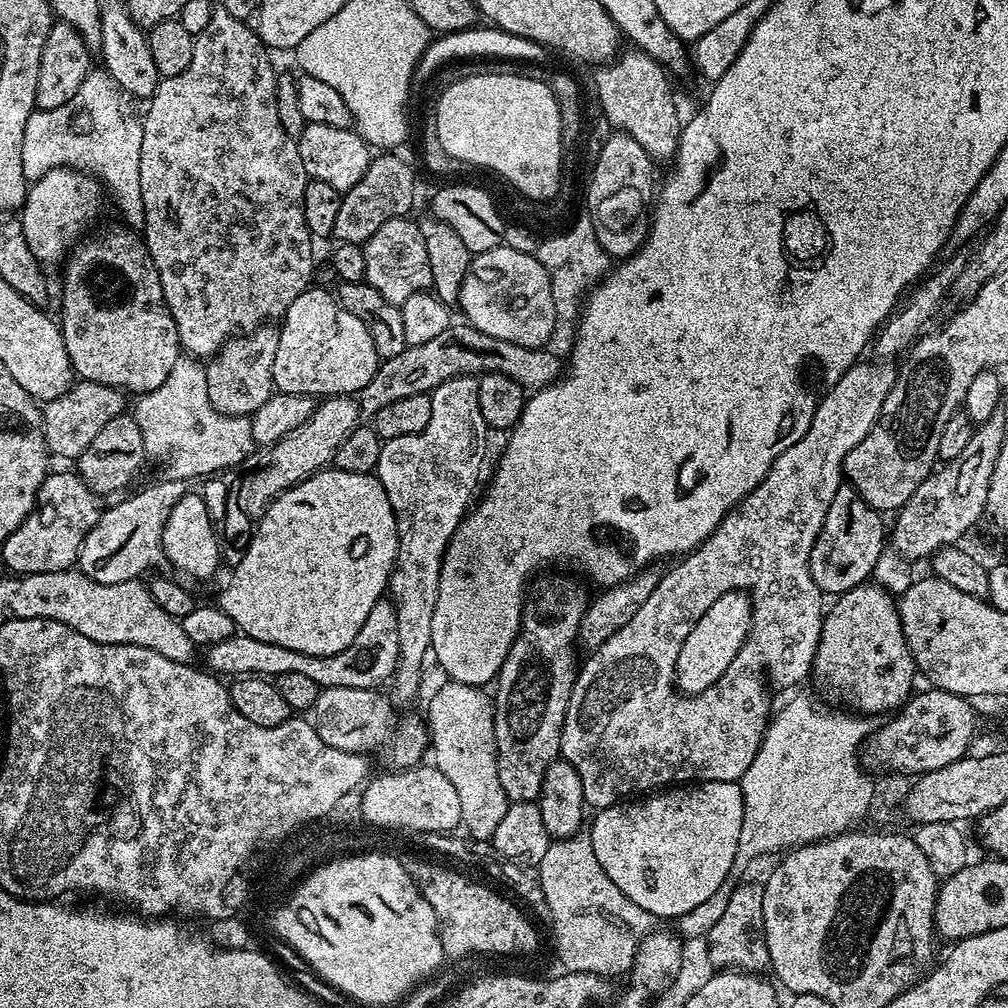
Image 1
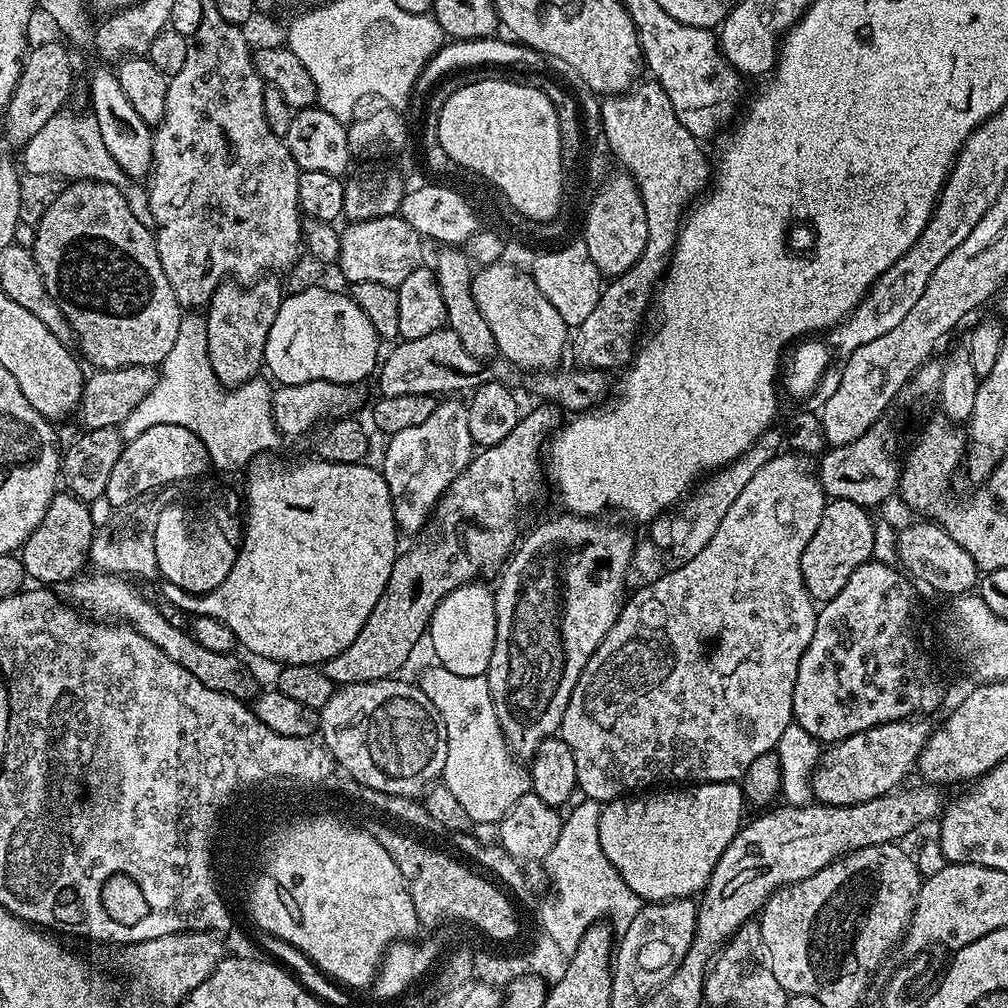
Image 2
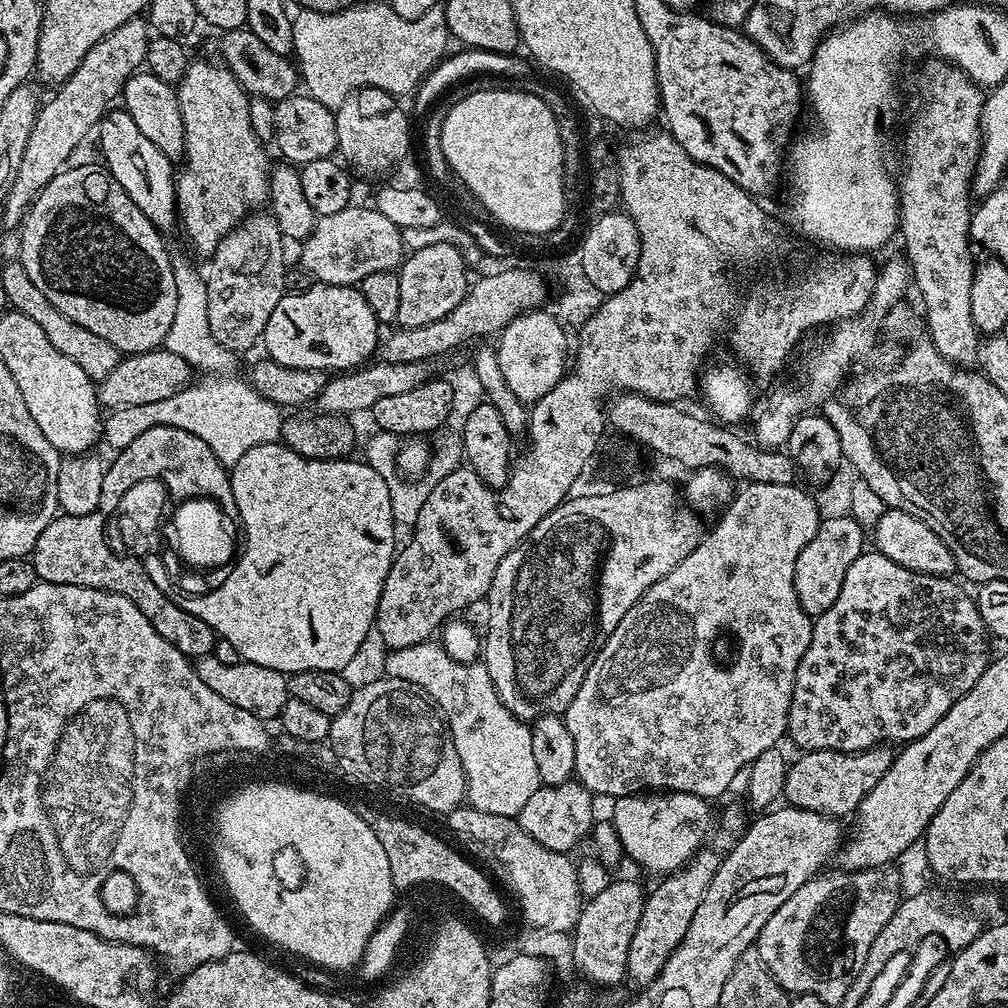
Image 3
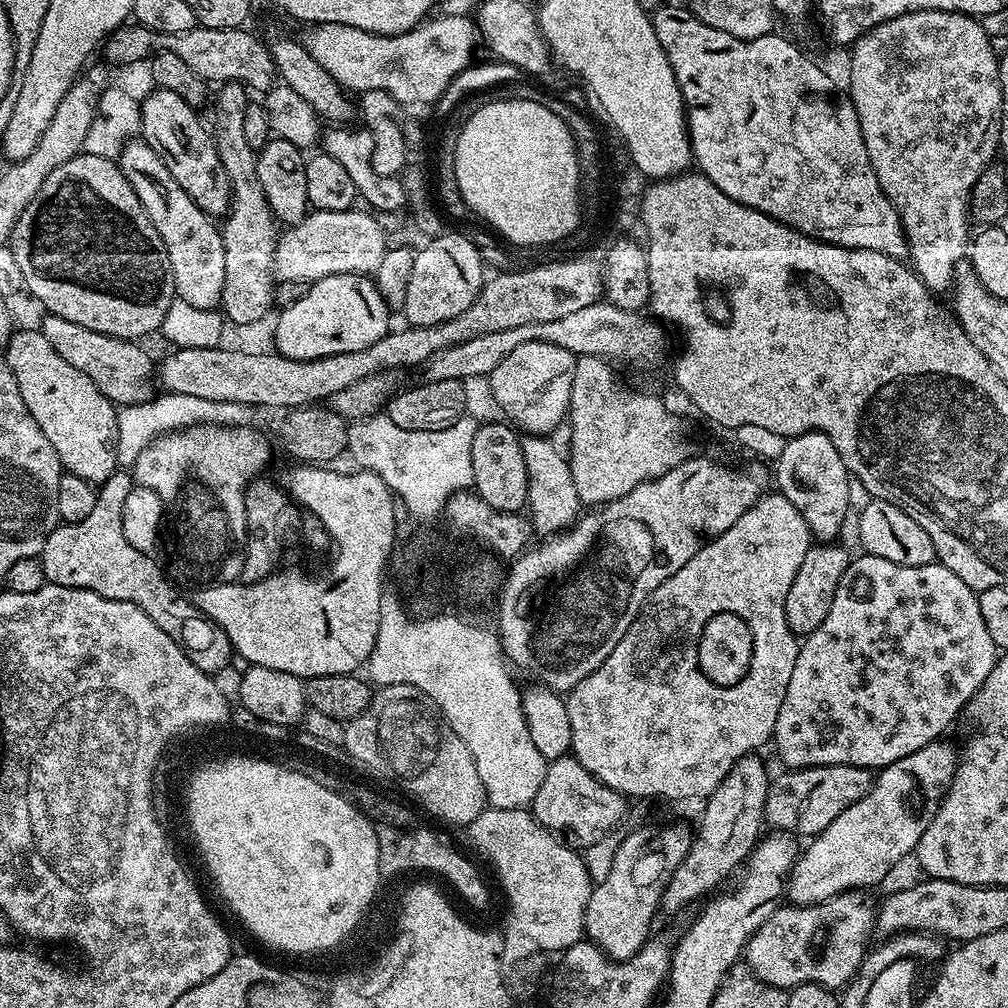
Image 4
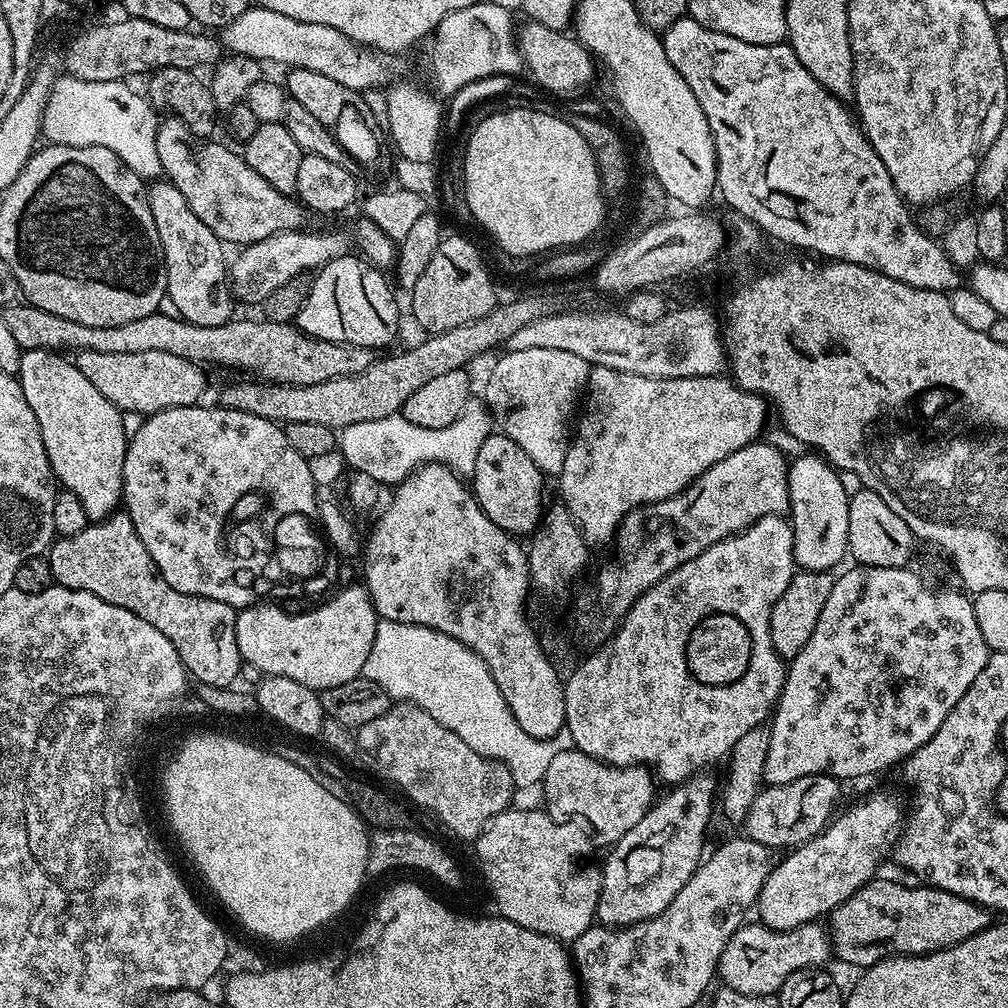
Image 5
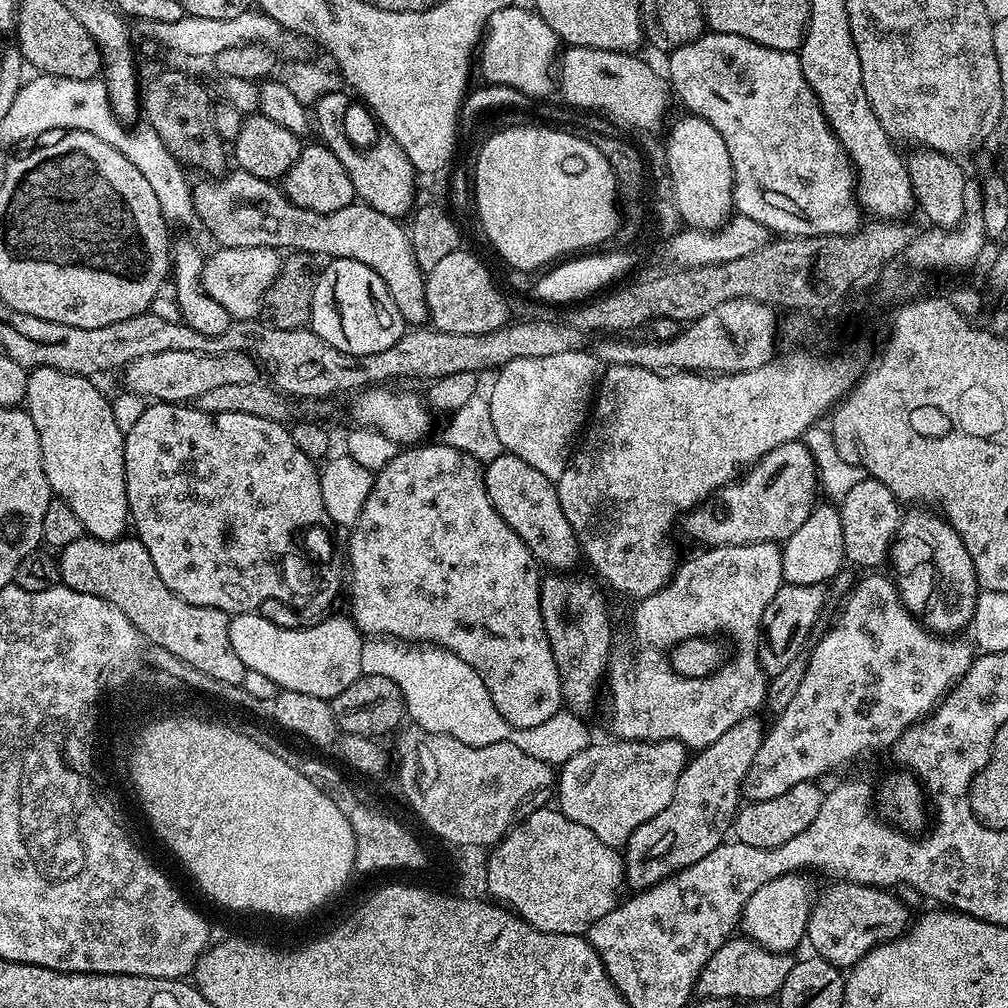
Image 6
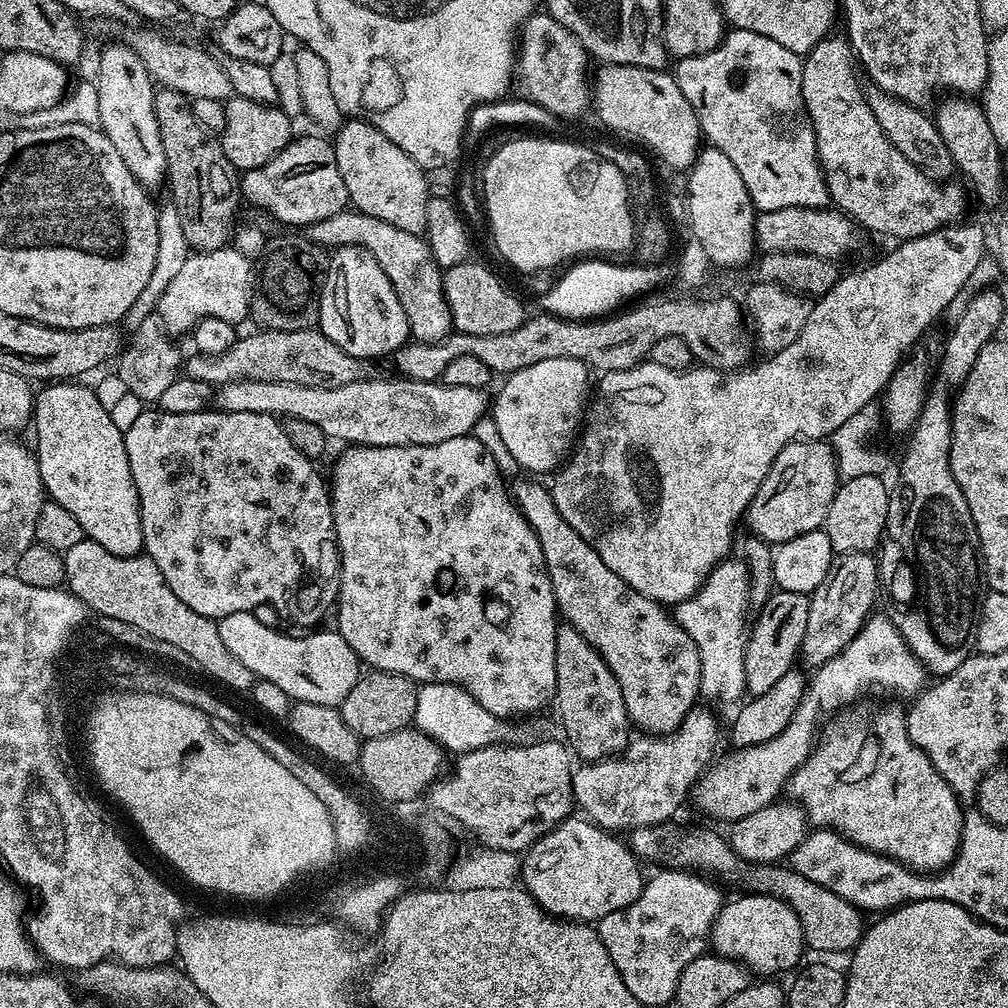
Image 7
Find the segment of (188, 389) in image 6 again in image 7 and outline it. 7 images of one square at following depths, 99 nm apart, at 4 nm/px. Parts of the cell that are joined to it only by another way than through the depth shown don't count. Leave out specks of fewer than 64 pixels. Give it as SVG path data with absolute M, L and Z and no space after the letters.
M260 328L255 331L249 336L241 335L234 342L234 346L230 346L230 350L217 356L189 355L186 360L186 375L213 386L235 380L258 380L314 387L344 386L365 379L369 375L369 365L365 361L346 354L319 329L270 331Z

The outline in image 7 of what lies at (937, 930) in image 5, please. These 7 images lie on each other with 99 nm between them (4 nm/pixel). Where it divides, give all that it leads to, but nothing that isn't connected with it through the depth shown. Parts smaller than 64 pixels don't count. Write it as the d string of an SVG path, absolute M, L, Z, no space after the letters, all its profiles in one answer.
M675 823L656 824L653 828L633 828L630 833L632 853L641 861L653 860L656 866L679 868L709 878L719 878L725 885L741 884L741 889L757 896L773 896L784 900L798 914L798 922L802 926L805 945L816 952L851 953L866 927L865 917L846 898L838 898L834 890L826 890L826 886L818 886L818 882L810 882L810 878L802 878L783 863L749 864L733 850L723 835L711 832L708 828L675 828Z

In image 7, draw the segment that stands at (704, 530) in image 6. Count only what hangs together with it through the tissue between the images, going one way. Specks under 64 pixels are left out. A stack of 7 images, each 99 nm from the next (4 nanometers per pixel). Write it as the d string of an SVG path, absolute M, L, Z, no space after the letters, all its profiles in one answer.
M794 440L774 458L762 486L758 486L758 494L754 494L751 506L746 513L746 524L752 527L751 535L764 541L769 546L779 546L800 535L814 532L824 527L824 519L830 510L830 502L834 502L834 494L838 487L838 471L836 455L831 443L824 440Z

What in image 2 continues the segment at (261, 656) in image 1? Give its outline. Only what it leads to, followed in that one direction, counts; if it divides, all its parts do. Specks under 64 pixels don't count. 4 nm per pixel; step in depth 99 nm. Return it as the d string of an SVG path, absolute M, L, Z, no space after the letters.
M540 406L532 413L525 415L498 442L489 448L480 448L472 457L472 461L450 482L450 486L444 492L442 499L436 504L434 519L427 529L428 540L413 546L409 552L401 551L397 555L394 566L390 570L390 578L386 582L386 590L382 590L382 598L374 602L374 610L370 610L370 618L366 618L366 626L358 630L358 638L350 642L342 654L324 661L322 667L326 678L330 678L333 686L345 684L361 684L371 680L387 680L395 677L396 672L408 660L408 655L416 648L420 639L425 639L429 631L434 610L446 598L463 584L471 584L483 574L487 568L503 565L510 553L517 547L518 535L516 536L516 519L520 516L523 508L528 508L540 496L544 484L540 479L545 479L546 464L542 459L542 453L549 443L550 437L561 427L561 409L556 406Z

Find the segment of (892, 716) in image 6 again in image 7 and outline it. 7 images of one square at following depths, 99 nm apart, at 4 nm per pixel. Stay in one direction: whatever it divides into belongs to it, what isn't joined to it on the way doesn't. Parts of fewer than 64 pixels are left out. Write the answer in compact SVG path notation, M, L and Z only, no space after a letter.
M873 614L869 616L862 626L862 630L858 630L858 634L843 650L834 654L834 658L830 658L830 662L826 662L811 673L802 702L798 702L798 710L794 710L794 718L790 718L786 730L782 730L782 734L774 734L774 738L761 744L736 748L731 750L732 752L726 753L724 757L721 755L696 781L690 793L691 799L693 801L696 799L697 806L706 815L713 816L716 820L728 820L727 822L741 820L746 818L746 814L754 814L754 810L762 810L762 806L777 803L779 796L776 795L785 791L788 779L792 777L794 770L798 770L798 766L802 766L802 762L806 762L806 758L811 754L818 739L818 729L822 724L820 715L823 712L832 714L845 706L855 705L859 701L856 699L866 695L867 692L889 692L892 695L889 697L892 698L900 698L896 696L915 697L925 687L924 676L926 677L926 669L923 662L912 653L910 646L906 646L891 615Z

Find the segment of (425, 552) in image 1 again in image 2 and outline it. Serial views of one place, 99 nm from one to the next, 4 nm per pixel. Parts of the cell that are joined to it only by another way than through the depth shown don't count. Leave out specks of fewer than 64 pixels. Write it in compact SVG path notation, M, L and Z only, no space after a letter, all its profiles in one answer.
M460 398L441 399L434 414L430 414L422 426L410 426L410 430L394 434L387 443L382 471L390 490L396 526L401 533L416 532L429 523L450 482L454 482L454 478L458 478L472 461L474 445L467 403Z

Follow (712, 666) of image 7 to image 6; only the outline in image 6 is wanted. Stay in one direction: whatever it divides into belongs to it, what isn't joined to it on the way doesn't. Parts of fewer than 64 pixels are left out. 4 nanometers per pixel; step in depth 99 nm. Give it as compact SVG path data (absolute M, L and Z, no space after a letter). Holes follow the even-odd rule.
M767 540L761 544L721 544L719 546L708 546L703 549L701 556L692 556L688 561L681 563L676 571L672 574L672 579L664 584L658 591L649 596L643 597L639 601L640 604L633 610L632 616L632 640L636 643L636 648L640 653L636 653L636 648L632 644L624 645L617 643L610 657L608 666L608 674L606 677L606 696L608 692L608 720L612 723L612 736L617 740L676 740L689 750L699 750L710 746L710 742L718 742L718 738L722 738L722 734L726 734L726 730L730 730L730 726L734 726L738 722L742 722L742 718L759 713L766 704L768 695L769 677L764 675L762 666L758 662L758 638L760 637L760 627L762 626L762 613L766 611L766 606L770 606L770 598L774 598L774 594L778 594L780 585L785 583L783 578L783 554L779 543ZM695 636L706 636L709 638L729 636L732 639L732 648L736 653L731 653L730 659L723 666L717 667L715 672L711 672L709 676L701 676L691 681L692 688L644 688L644 675L647 672L653 672L654 675L660 676L665 671L669 671L670 664L666 659L667 653L675 644L681 644L686 638L694 638Z

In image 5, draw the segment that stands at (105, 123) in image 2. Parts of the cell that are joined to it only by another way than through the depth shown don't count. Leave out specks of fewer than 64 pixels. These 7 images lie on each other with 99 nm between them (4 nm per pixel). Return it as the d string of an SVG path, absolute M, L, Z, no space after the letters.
M160 178L147 185L150 214L154 214L154 226L158 226L158 238L164 251L168 304L178 306L180 319L194 326L222 326L233 319L234 297L226 280L225 245L216 237L214 230L206 226L186 206L186 198L178 194L175 186Z

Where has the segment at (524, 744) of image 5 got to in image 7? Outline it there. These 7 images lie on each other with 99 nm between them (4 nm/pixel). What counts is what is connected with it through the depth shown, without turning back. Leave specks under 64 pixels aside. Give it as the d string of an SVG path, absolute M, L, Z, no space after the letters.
M420 684L416 697L415 728L434 738L449 753L473 752L491 744L499 744L505 739L505 721L490 714L486 706L478 703L467 689L457 684Z

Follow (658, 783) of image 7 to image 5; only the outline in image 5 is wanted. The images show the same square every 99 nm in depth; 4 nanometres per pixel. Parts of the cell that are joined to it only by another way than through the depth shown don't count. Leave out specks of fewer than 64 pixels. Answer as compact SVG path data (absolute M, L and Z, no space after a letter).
M573 747L565 752L554 754L550 767L546 769L542 781L545 804L543 807L558 823L579 825L593 845L611 846L619 842L627 832L634 830L634 826L638 826L638 822L642 822L644 815L650 811L658 796L655 783L657 784L657 781L647 767L632 764L629 768L619 768L613 764L604 764L600 760L577 752Z

